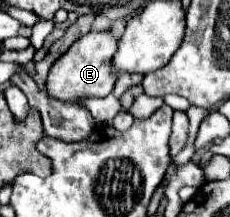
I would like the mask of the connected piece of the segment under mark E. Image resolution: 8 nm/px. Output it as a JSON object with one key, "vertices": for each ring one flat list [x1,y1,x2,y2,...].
{"vertices":[[89,32,79,38,49,70,47,94,49,98,79,104,87,96,107,96,113,90,117,74,111,74,111,58,117,50,117,38,109,32]]}

